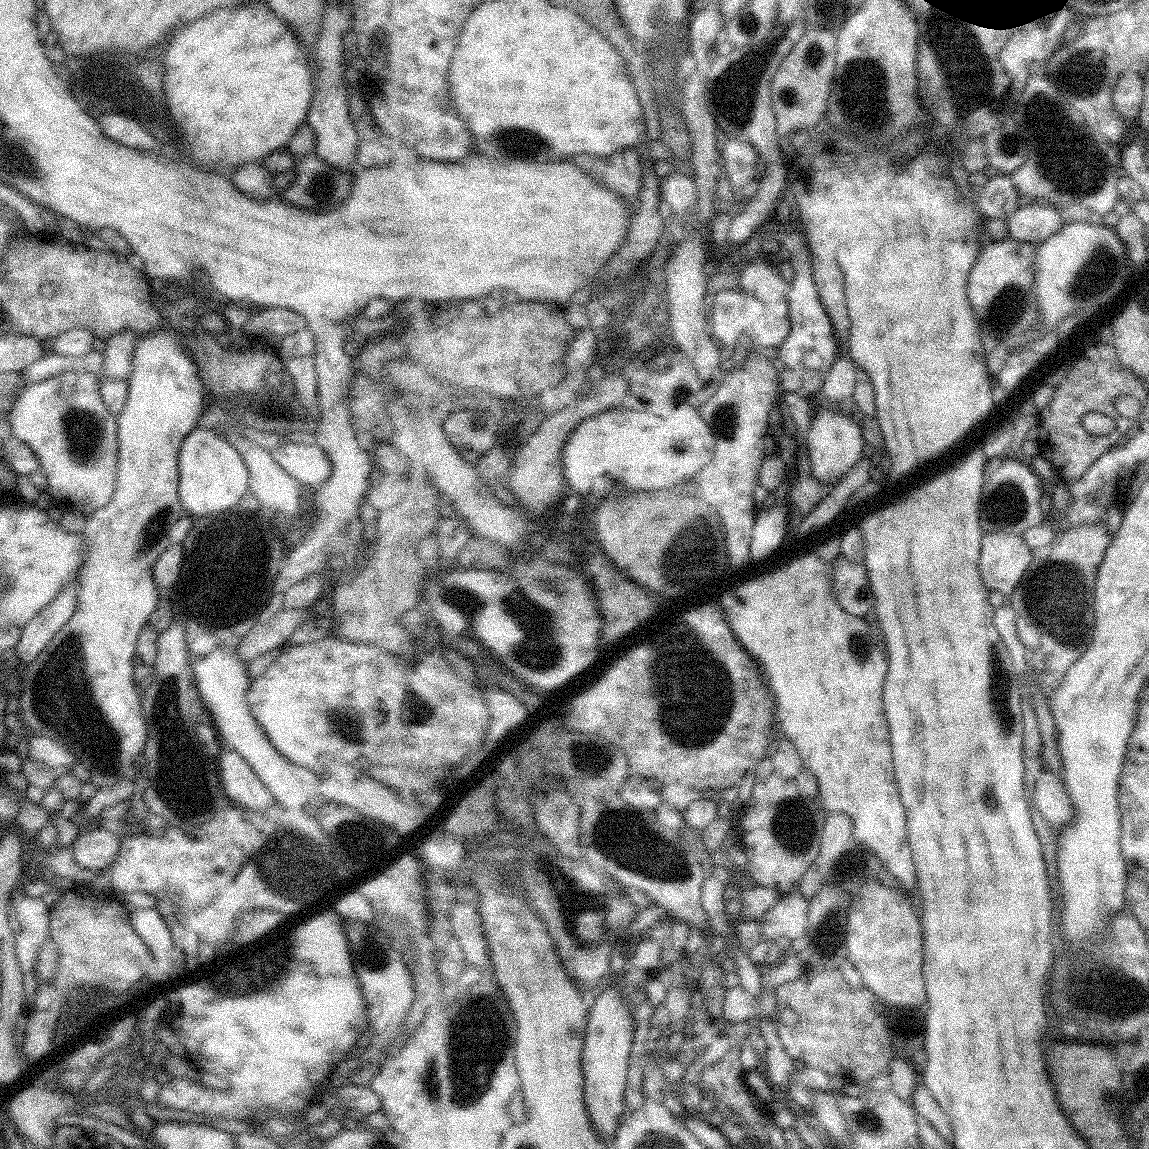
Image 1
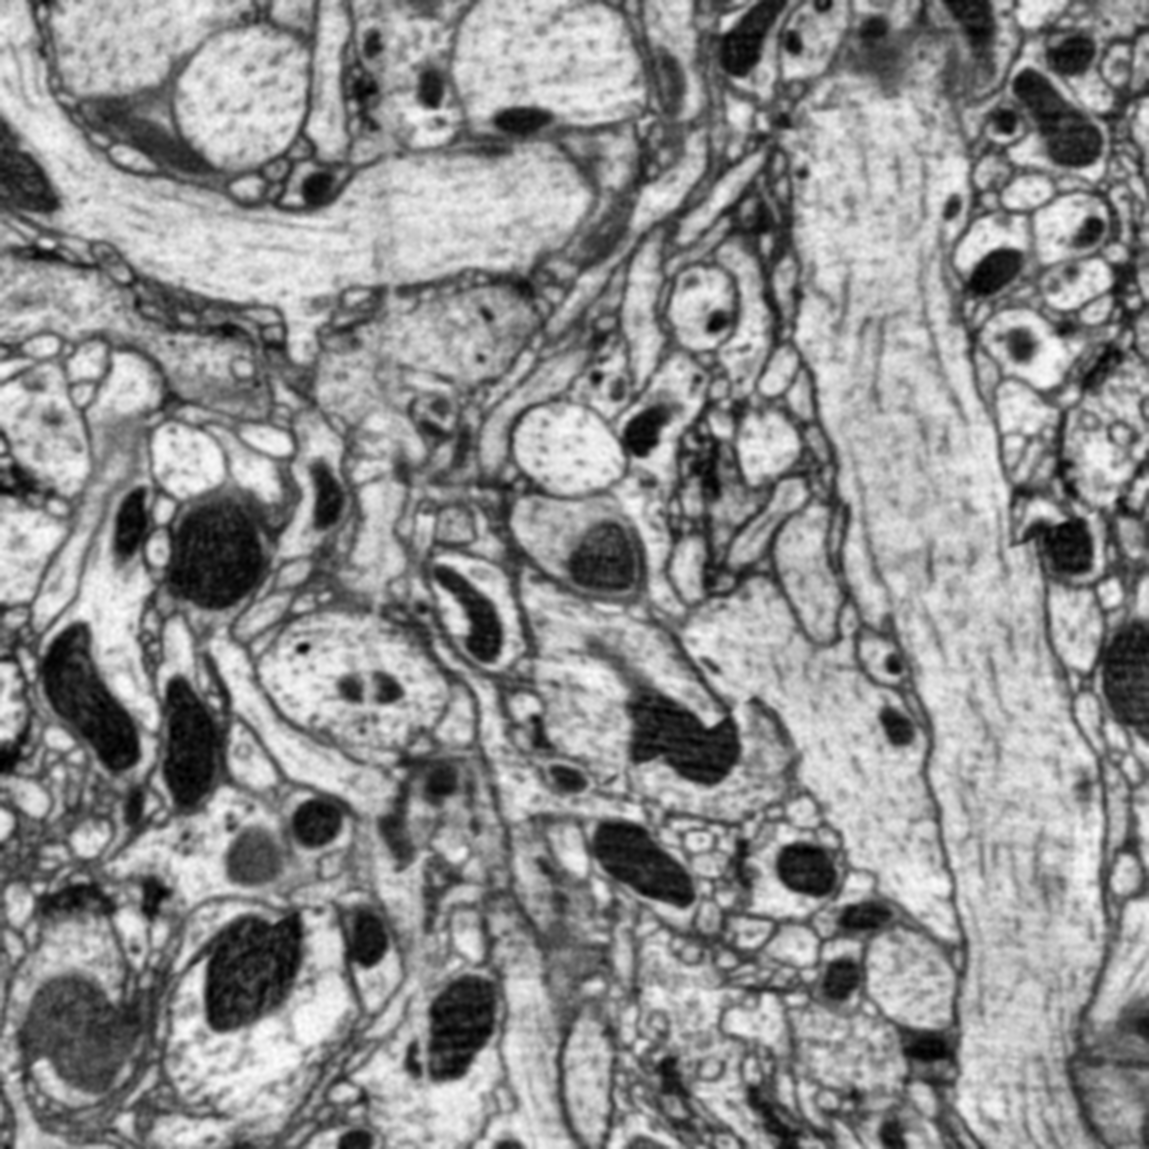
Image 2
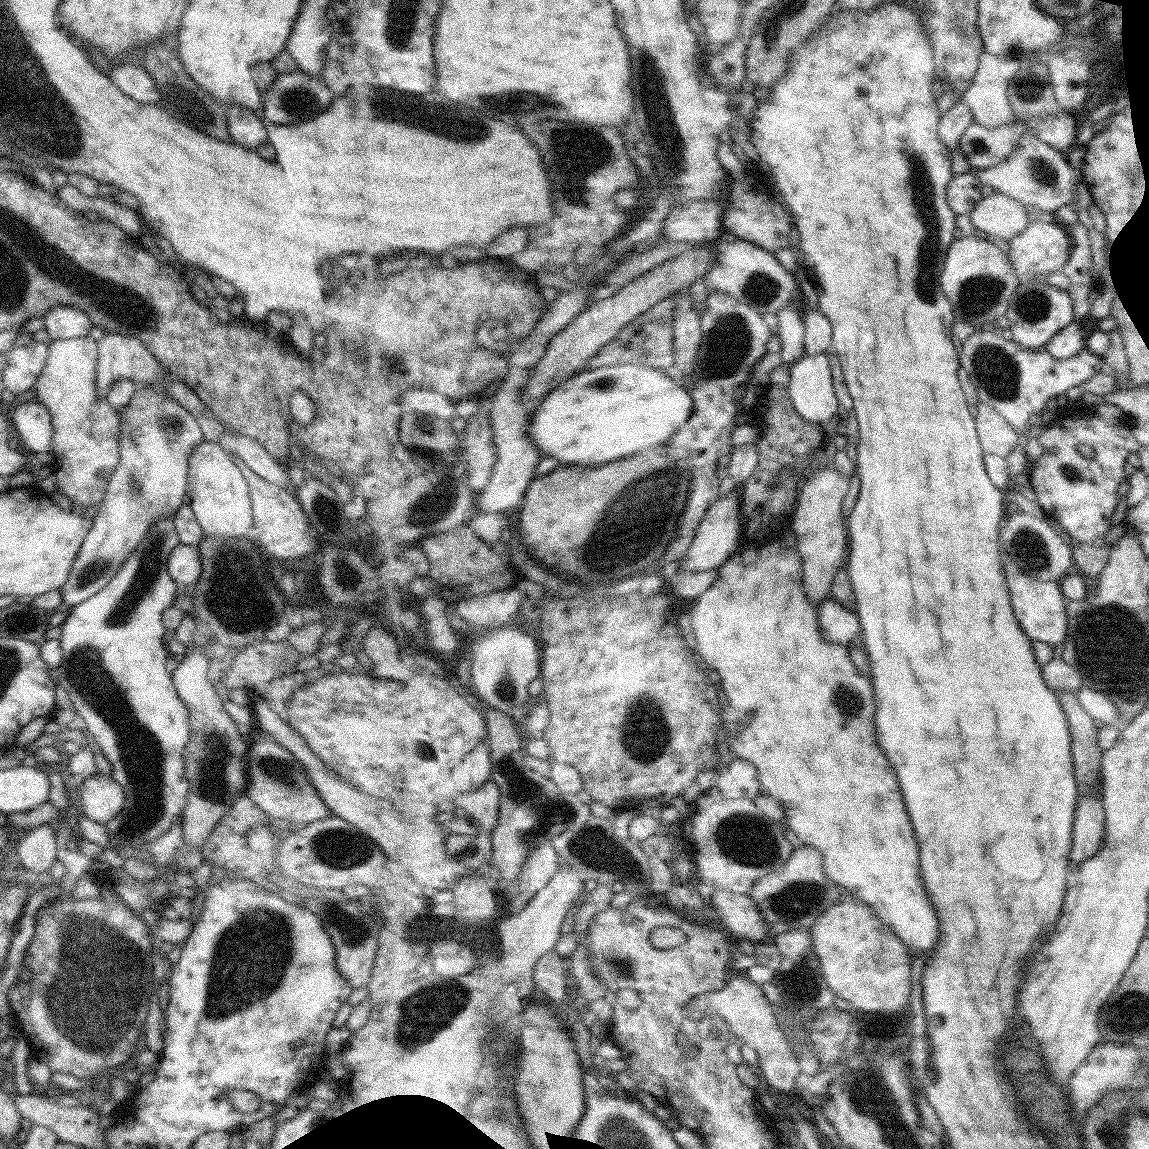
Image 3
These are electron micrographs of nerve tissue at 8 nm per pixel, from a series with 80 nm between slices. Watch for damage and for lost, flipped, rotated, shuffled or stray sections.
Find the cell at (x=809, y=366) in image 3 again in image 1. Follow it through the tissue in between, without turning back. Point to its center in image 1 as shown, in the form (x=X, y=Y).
(x=835, y=445)

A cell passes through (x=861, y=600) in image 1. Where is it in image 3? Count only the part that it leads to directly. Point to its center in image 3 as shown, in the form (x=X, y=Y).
(x=841, y=626)

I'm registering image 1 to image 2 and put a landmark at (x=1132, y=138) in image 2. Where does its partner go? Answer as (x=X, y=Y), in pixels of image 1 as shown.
(x=1142, y=166)

